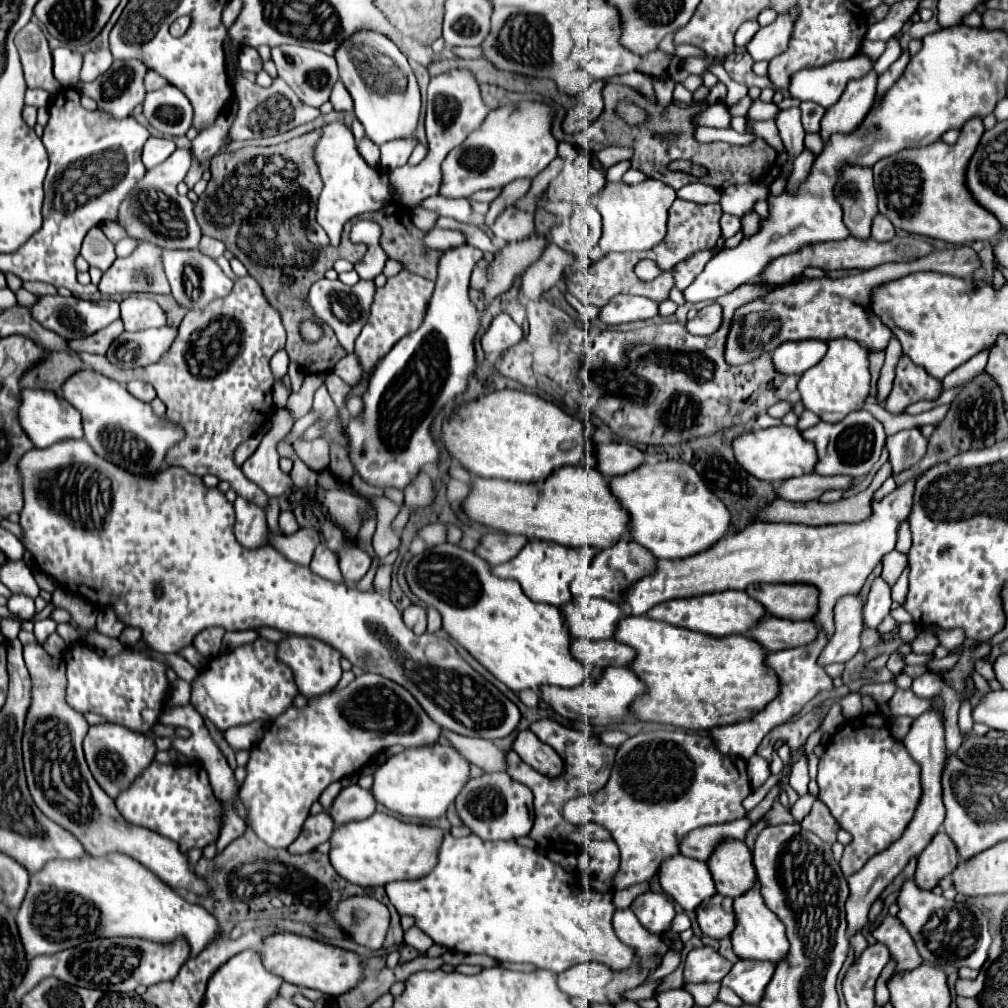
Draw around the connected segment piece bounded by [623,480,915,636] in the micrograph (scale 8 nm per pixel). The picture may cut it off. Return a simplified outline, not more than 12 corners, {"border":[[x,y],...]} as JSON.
{"border":[[915,480],[859,524],[755,522],[625,590],[633,616],[761,582],[857,594],[895,548]]}

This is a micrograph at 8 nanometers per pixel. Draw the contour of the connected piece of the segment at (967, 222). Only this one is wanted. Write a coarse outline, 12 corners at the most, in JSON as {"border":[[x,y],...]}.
{"border":[[983,120],[873,166],[895,228],[959,246],[1001,222],[967,190]]}

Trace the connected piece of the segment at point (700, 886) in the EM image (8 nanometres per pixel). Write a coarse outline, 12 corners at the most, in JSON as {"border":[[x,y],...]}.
{"border":[[679,854],[661,866],[663,890],[685,912],[717,894],[705,862]]}

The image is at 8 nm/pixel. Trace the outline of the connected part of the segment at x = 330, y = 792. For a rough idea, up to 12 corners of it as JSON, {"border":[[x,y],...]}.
{"border":[[335,782],[321,794],[319,802],[325,810],[341,792],[341,782]]}

